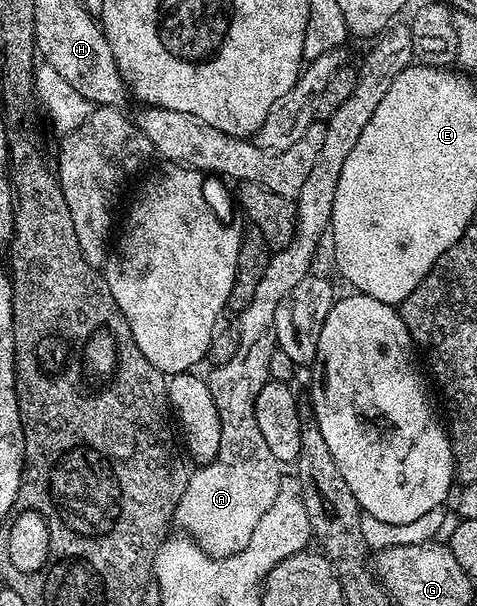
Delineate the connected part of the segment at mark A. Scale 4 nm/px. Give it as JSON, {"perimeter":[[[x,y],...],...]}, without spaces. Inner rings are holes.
{"perimeter":[[[393,25],[388,28],[372,44],[373,48],[369,51],[369,56],[362,61],[361,67],[356,68],[357,80],[355,81],[355,90],[351,97],[339,105],[324,120],[325,132],[323,133],[323,146],[319,149],[319,158],[315,160],[315,165],[311,169],[311,174],[307,176],[307,181],[303,181],[303,189],[299,189],[296,197],[297,204],[297,228],[291,237],[291,241],[286,247],[274,250],[267,261],[267,269],[263,273],[263,278],[259,281],[259,286],[251,297],[251,301],[243,308],[240,308],[236,316],[237,328],[239,329],[239,349],[235,349],[235,357],[231,361],[216,364],[212,368],[213,372],[207,375],[207,382],[211,389],[211,397],[215,397],[215,409],[219,409],[219,421],[221,422],[221,436],[219,437],[219,453],[210,463],[198,466],[192,472],[187,481],[187,489],[179,501],[179,505],[173,514],[173,523],[181,526],[186,536],[192,539],[194,543],[199,544],[208,555],[215,559],[226,559],[228,555],[234,555],[242,551],[251,541],[251,533],[255,533],[255,525],[263,521],[263,513],[275,505],[275,497],[281,488],[283,478],[283,464],[277,460],[275,453],[271,453],[271,448],[263,438],[263,433],[259,430],[259,421],[255,421],[255,397],[259,397],[259,389],[270,382],[269,370],[271,369],[271,353],[278,350],[277,338],[275,337],[275,309],[279,309],[279,301],[299,285],[314,270],[313,258],[317,255],[317,246],[321,243],[321,238],[326,238],[333,221],[333,210],[335,209],[335,189],[339,189],[339,173],[343,173],[343,165],[347,162],[347,156],[351,154],[351,148],[355,146],[355,141],[359,141],[359,133],[363,133],[367,121],[375,114],[375,108],[379,106],[379,101],[383,101],[387,89],[391,89],[391,81],[403,73],[414,62],[413,54],[413,32],[408,26],[397,27]]]}

